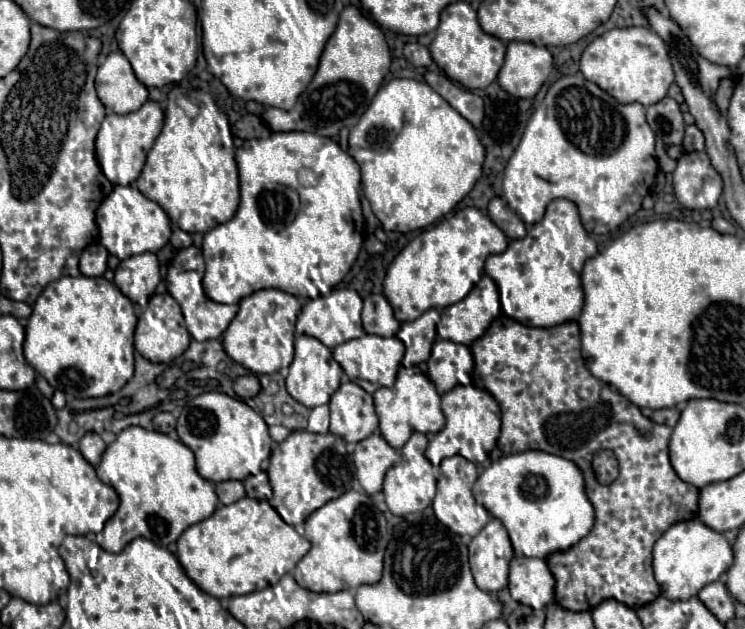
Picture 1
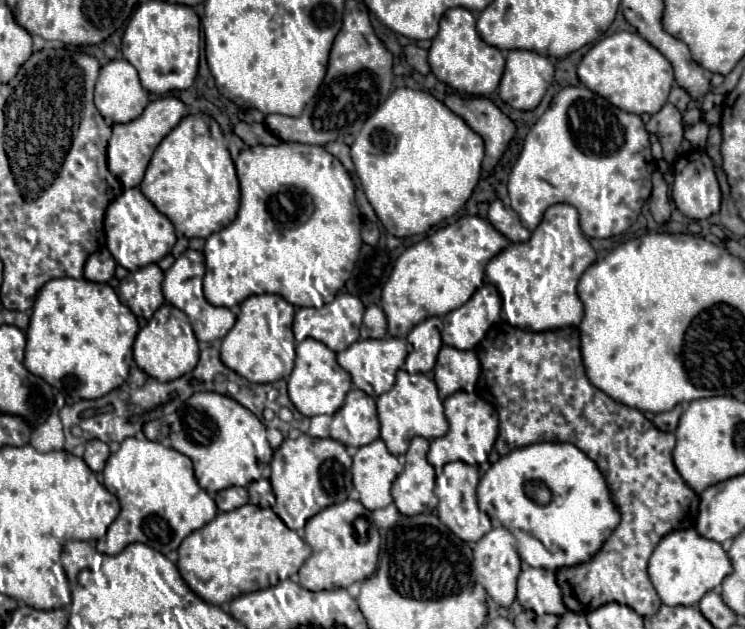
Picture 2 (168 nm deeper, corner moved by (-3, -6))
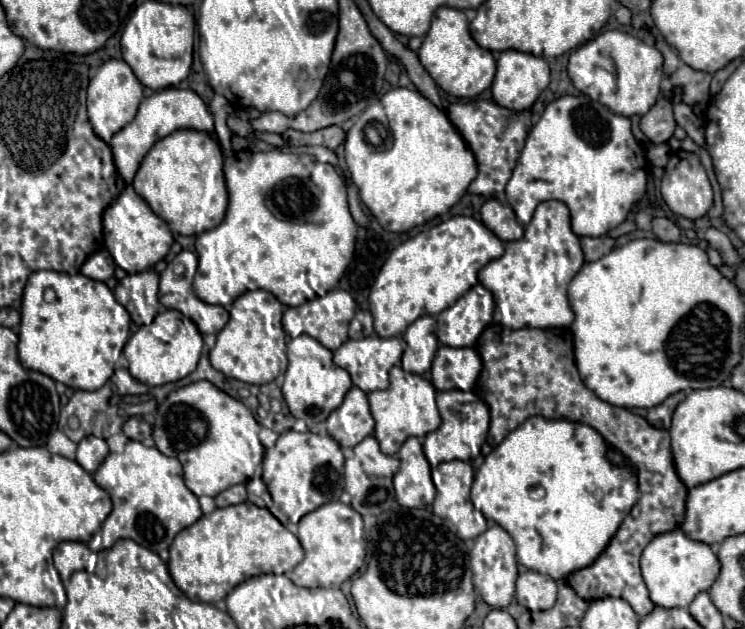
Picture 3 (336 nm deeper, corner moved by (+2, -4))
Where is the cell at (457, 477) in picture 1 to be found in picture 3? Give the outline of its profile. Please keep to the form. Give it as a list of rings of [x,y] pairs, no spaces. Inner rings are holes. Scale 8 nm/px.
[[[451,460],[451,462],[439,464],[437,470],[441,472],[441,482],[437,484],[437,502],[433,502],[433,512],[461,540],[477,538],[479,534],[483,534],[487,530],[487,519],[481,512],[473,508],[473,504],[469,500],[469,490],[471,490],[471,482],[473,482],[473,468],[467,462]],[[435,504],[437,504],[437,508],[435,508]]]

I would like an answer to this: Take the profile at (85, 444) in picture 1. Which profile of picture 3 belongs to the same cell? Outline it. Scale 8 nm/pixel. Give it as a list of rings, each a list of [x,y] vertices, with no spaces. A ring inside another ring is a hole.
[[[87,436],[77,444],[77,462],[91,474],[99,468],[99,464],[105,460],[107,454],[109,454],[109,448],[103,438]]]

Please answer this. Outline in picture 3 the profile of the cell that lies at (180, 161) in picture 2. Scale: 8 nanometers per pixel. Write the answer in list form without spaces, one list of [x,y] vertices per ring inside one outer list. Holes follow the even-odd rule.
[[[183,128],[157,140],[143,158],[133,188],[151,204],[151,210],[157,216],[167,220],[171,230],[183,236],[201,234],[219,226],[229,204],[221,148],[211,134],[201,130]]]

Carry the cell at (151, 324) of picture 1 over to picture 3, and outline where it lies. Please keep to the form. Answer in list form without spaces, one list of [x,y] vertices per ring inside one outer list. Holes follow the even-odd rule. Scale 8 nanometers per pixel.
[[[161,310],[149,326],[141,326],[125,344],[123,354],[129,360],[129,372],[147,386],[177,382],[191,374],[199,362],[203,336],[195,324],[177,310]]]

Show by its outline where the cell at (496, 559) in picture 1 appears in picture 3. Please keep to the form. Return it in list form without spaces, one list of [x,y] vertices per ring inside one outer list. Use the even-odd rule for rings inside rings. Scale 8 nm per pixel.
[[[497,524],[489,526],[487,532],[483,532],[471,552],[469,552],[469,562],[473,570],[473,584],[475,590],[481,594],[481,598],[491,606],[491,608],[507,608],[513,594],[515,594],[515,580],[517,580],[517,560],[515,560],[515,544],[511,536]]]

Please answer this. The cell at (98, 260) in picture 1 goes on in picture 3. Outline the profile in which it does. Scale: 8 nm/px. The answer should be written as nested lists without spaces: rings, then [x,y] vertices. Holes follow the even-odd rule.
[[[99,250],[99,252],[91,254],[91,256],[85,260],[85,264],[83,264],[83,268],[81,268],[81,274],[85,274],[85,276],[91,278],[91,280],[105,282],[107,278],[113,276],[115,266],[117,266],[117,264],[115,264],[115,260],[111,258],[111,254],[109,254],[107,250]]]

